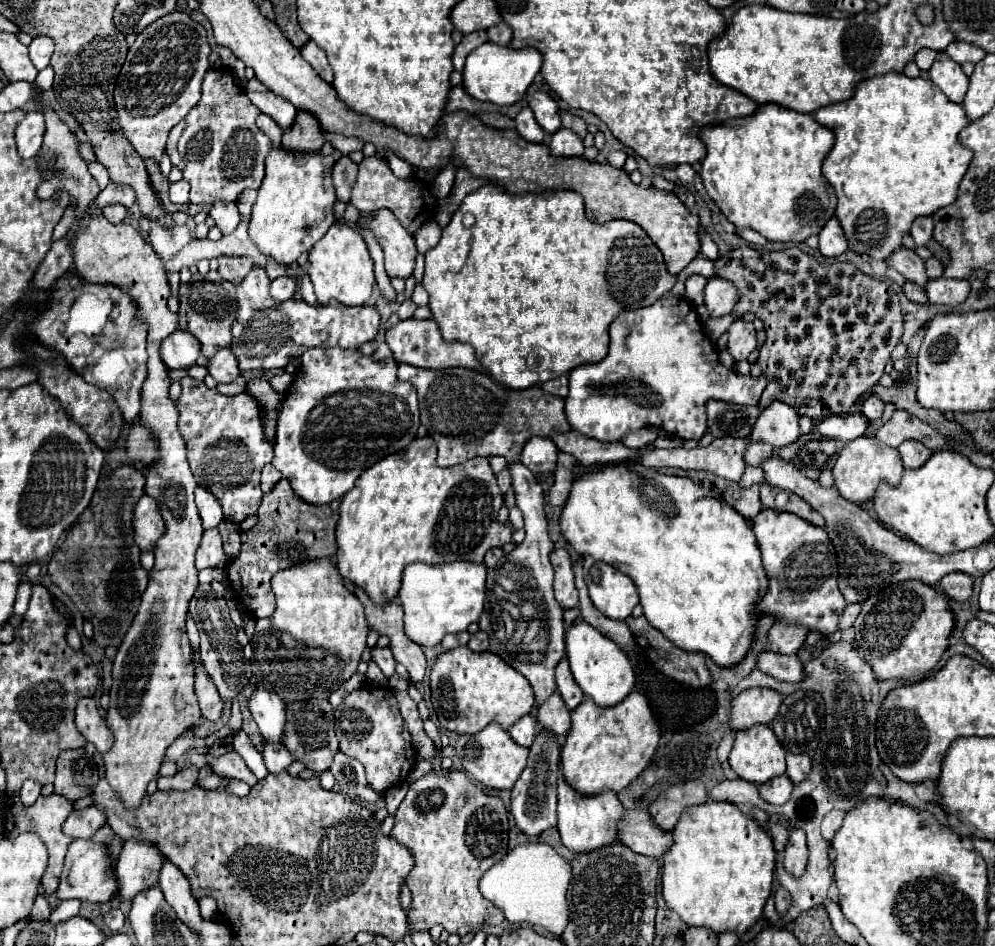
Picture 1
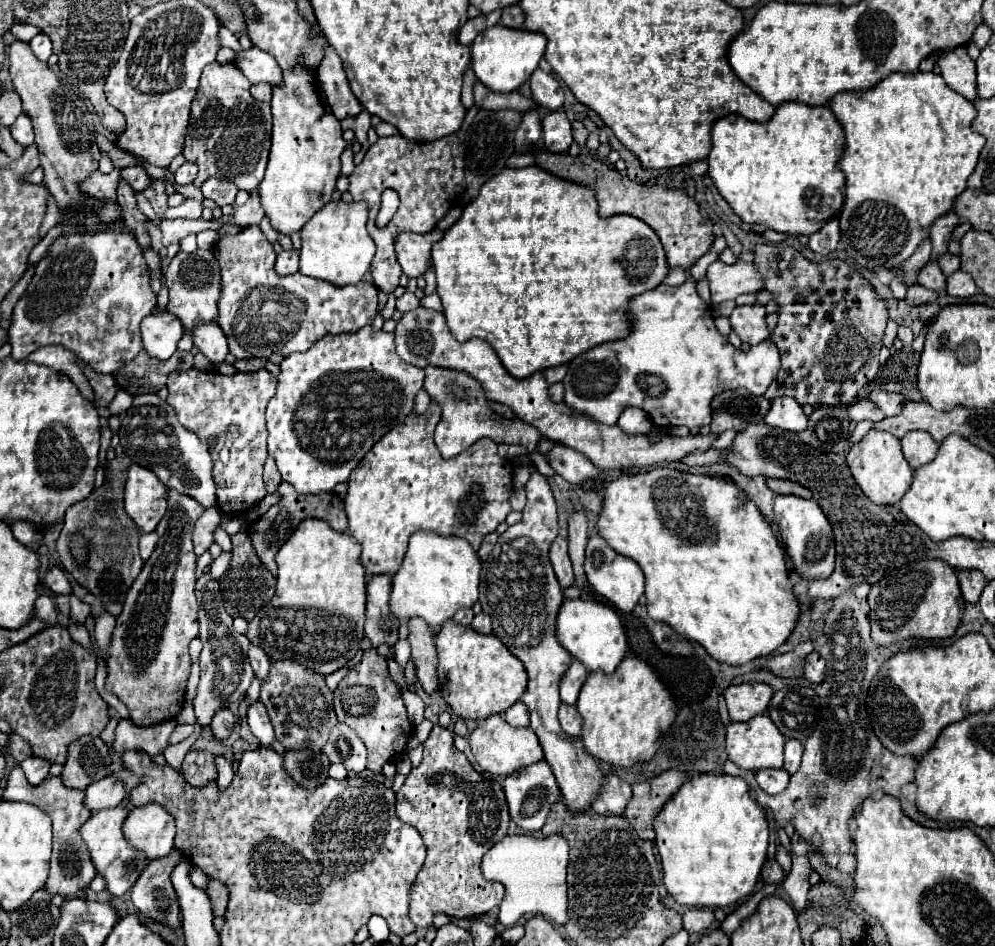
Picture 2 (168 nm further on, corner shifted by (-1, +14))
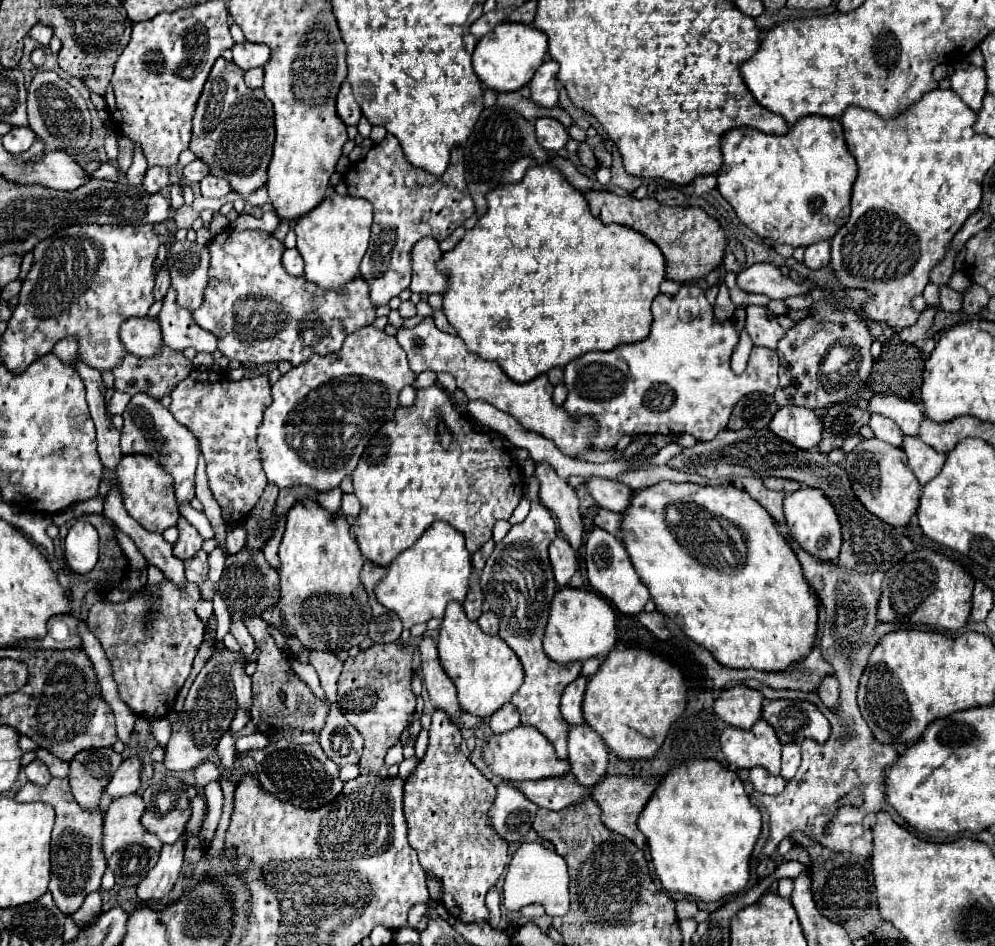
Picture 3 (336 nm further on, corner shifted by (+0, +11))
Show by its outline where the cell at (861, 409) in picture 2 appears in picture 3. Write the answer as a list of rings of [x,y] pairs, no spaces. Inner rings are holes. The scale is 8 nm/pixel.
[[[870,415],[868,425],[872,427],[874,437],[878,437],[878,439],[882,439],[882,441],[888,441],[890,445],[900,447],[900,443],[902,443],[902,437],[904,437],[904,435],[902,435],[902,431],[898,429],[898,425],[896,425],[894,421],[890,421],[890,419],[886,419],[886,417]]]

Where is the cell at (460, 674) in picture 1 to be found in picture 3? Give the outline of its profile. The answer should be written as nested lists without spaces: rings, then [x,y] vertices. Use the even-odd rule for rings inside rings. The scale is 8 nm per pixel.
[[[450,603],[450,607],[446,607],[438,635],[438,657],[446,675],[458,689],[460,707],[480,719],[492,717],[494,711],[510,703],[510,697],[524,681],[522,665],[516,653],[510,651],[500,637],[482,633],[476,621],[466,619],[466,613],[458,603]]]

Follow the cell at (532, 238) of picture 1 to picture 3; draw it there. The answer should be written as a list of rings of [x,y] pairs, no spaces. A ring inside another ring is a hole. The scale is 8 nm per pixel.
[[[550,165],[528,167],[522,181],[512,185],[498,185],[486,195],[486,201],[488,201],[488,211],[478,219],[476,227],[468,229],[464,239],[454,249],[442,253],[442,257],[436,263],[438,269],[446,275],[446,291],[442,293],[442,311],[448,317],[450,325],[456,329],[458,337],[464,341],[466,349],[480,355],[482,359],[496,361],[512,381],[526,383],[542,373],[548,373],[552,367],[568,365],[572,359],[588,351],[610,351],[622,343],[636,343],[648,337],[652,325],[650,303],[658,295],[658,287],[666,277],[662,251],[648,237],[636,233],[636,229],[628,229],[626,225],[618,225],[618,223],[602,225],[602,221],[598,221],[598,217],[590,213],[590,207],[582,197],[582,193],[574,189],[566,181],[566,177]]]

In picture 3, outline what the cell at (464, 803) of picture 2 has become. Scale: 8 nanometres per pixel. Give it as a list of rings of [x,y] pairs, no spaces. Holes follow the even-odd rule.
[[[436,709],[432,715],[428,751],[404,781],[404,817],[408,823],[408,841],[416,849],[422,869],[434,875],[442,885],[442,905],[456,921],[474,923],[488,921],[484,897],[490,885],[496,885],[508,865],[508,843],[502,841],[502,837],[498,837],[490,825],[488,811],[494,805],[496,787],[460,751],[460,741],[460,729],[452,725],[450,717],[442,709]]]

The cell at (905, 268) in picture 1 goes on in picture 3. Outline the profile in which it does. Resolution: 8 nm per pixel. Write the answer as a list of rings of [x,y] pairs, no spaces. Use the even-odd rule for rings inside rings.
[[[942,285],[940,287],[940,309],[944,311],[960,311],[960,305],[962,305],[962,297],[958,291],[952,291],[948,285]]]

